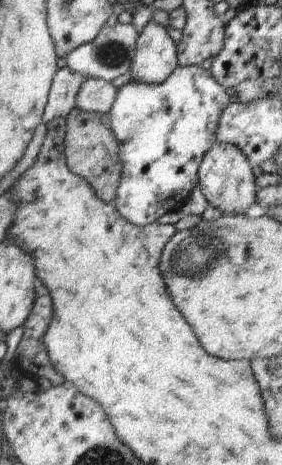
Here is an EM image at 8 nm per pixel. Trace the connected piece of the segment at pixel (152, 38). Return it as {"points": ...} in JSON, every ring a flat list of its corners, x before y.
{"points":[[151,20,136,42,136,51,125,81,161,84,178,65,176,45,166,27]]}

